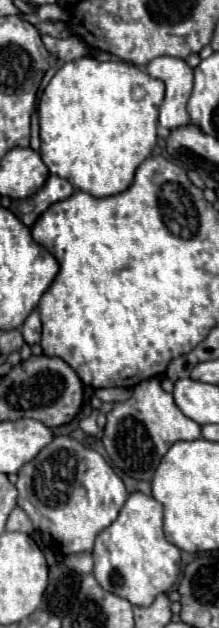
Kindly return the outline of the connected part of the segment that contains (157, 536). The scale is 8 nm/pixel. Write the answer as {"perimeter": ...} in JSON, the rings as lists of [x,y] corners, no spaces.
{"perimeter":[[[143,493],[129,495],[119,517],[97,535],[93,547],[93,575],[99,585],[139,607],[151,605],[157,595],[173,587],[179,575],[179,561],[181,551],[163,535],[163,505]]]}

